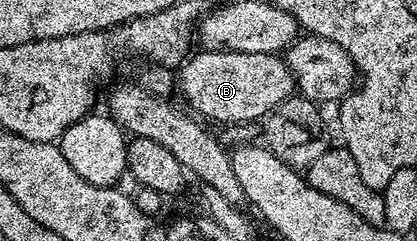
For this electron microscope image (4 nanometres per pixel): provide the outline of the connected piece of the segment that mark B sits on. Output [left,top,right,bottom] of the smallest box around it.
[180,51,295,125]

